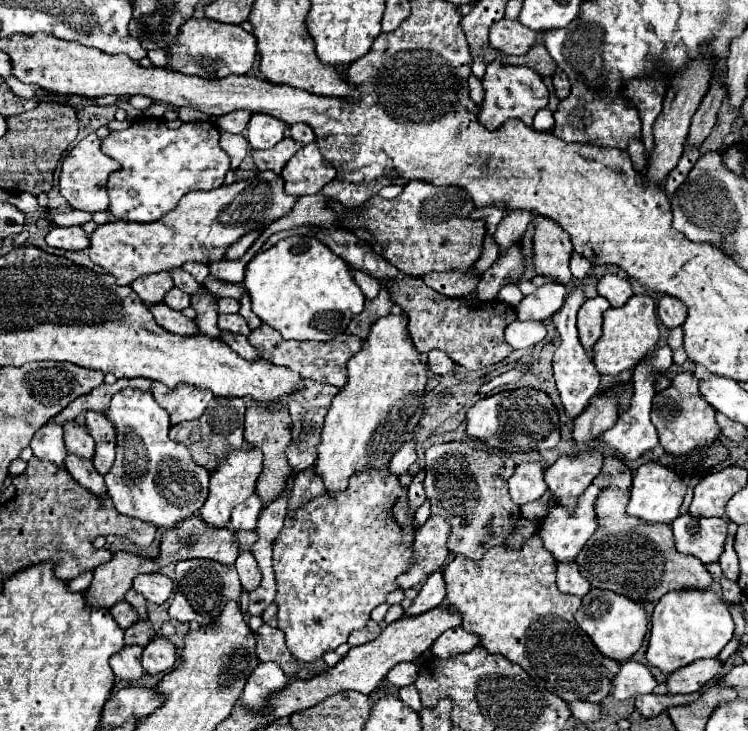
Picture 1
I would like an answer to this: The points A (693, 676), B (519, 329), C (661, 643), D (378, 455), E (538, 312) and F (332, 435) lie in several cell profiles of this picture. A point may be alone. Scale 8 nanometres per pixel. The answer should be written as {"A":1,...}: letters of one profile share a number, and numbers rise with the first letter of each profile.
{"A":1,"B":2,"C":3,"D":4,"E":5,"F":4}

